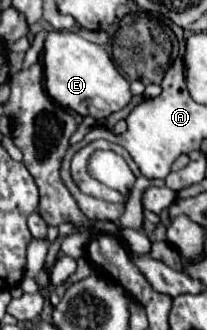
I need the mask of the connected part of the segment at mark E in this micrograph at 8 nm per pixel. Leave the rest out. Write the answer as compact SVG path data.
M53 30L47 34L43 48L43 70L49 96L57 104L81 116L93 116L95 120L103 120L109 114L125 108L133 98L129 90L129 80L119 74L105 48L81 38L77 32Z

